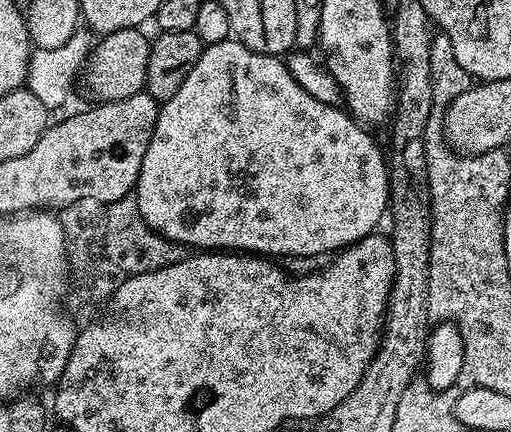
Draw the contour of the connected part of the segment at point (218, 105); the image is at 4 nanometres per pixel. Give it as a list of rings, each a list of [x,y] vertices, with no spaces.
[[[228,38],[217,42],[216,44],[206,45],[201,54],[201,58],[197,62],[197,66],[193,66],[193,70],[189,70],[189,78],[185,78],[185,82],[181,82],[181,90],[177,90],[177,94],[173,94],[173,98],[162,101],[159,117],[157,118],[157,126],[153,130],[153,138],[149,142],[149,150],[145,150],[145,162],[141,162],[141,174],[139,180],[135,184],[133,195],[137,200],[137,206],[140,207],[141,216],[154,232],[158,232],[167,240],[173,243],[186,245],[191,250],[230,250],[235,254],[254,254],[264,258],[280,258],[279,256],[323,256],[326,252],[330,254],[338,253],[349,245],[357,243],[361,238],[372,235],[376,231],[375,228],[379,223],[384,223],[385,217],[389,212],[389,201],[391,199],[391,181],[389,179],[389,164],[385,159],[385,152],[379,149],[379,144],[370,136],[368,129],[360,124],[354,116],[348,114],[342,107],[326,104],[325,102],[317,102],[317,98],[312,98],[309,94],[305,94],[305,90],[301,90],[301,86],[297,86],[297,82],[293,79],[293,74],[289,74],[286,63],[280,57],[270,56],[269,54],[257,54],[253,50],[249,50],[239,40]]]

